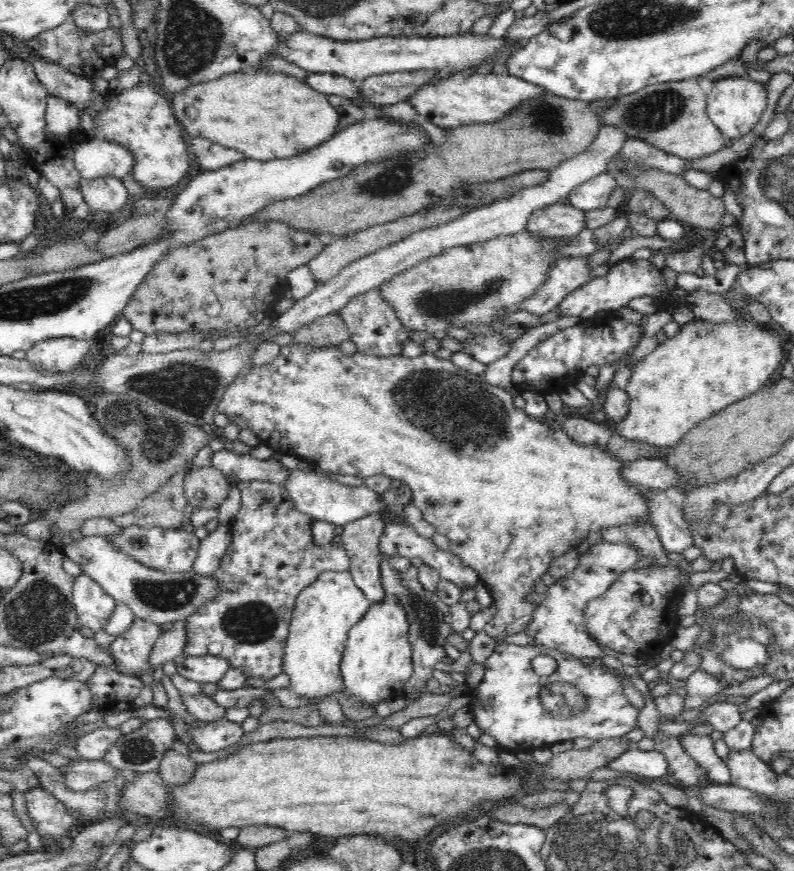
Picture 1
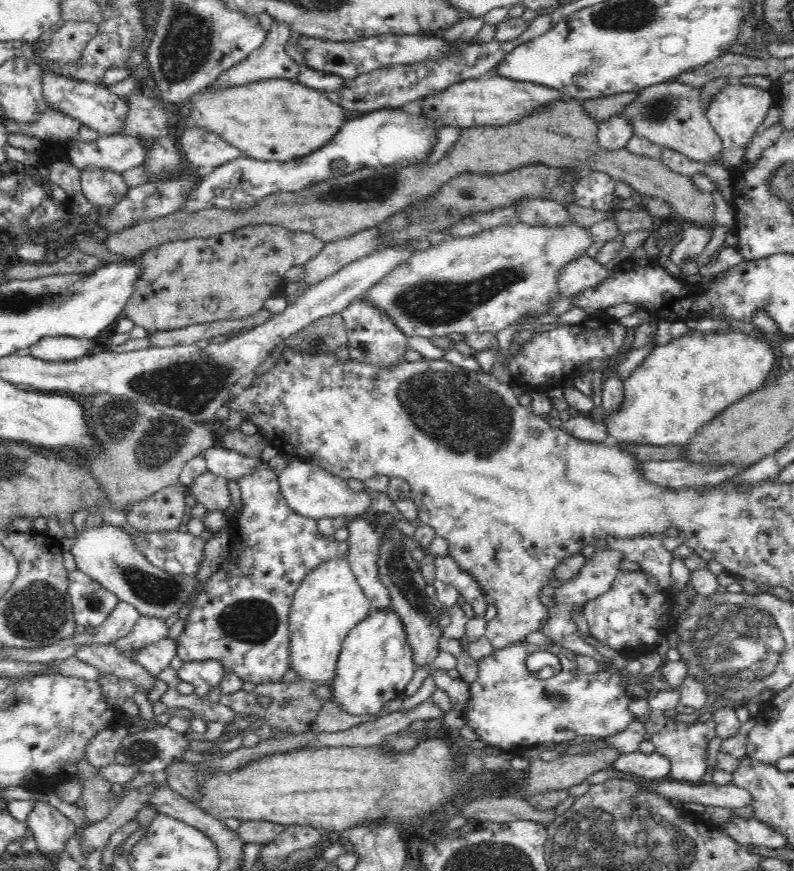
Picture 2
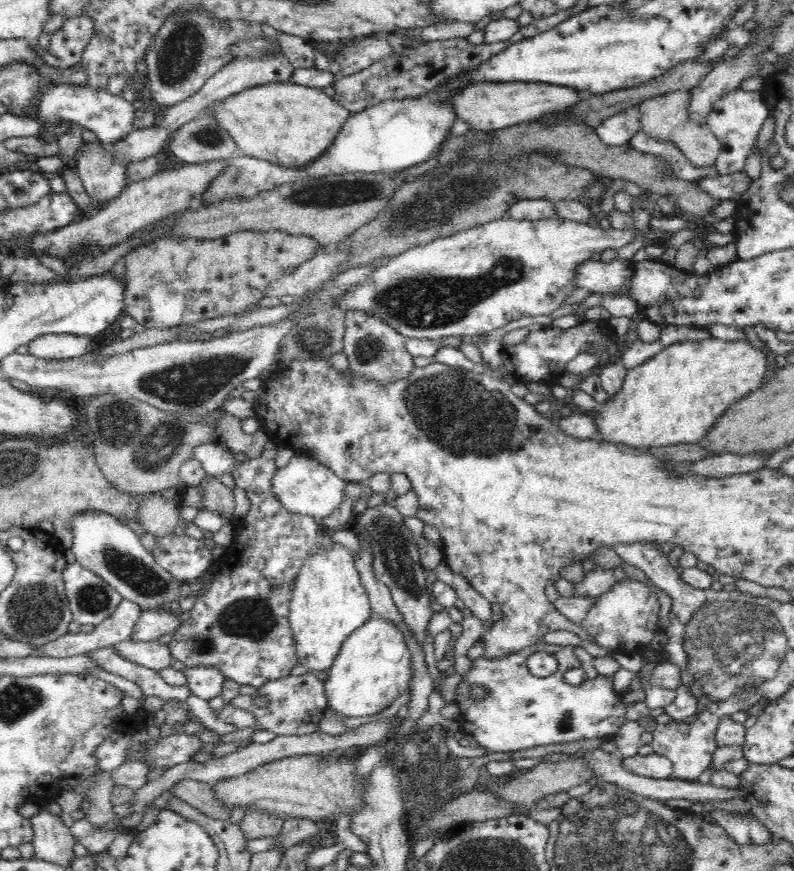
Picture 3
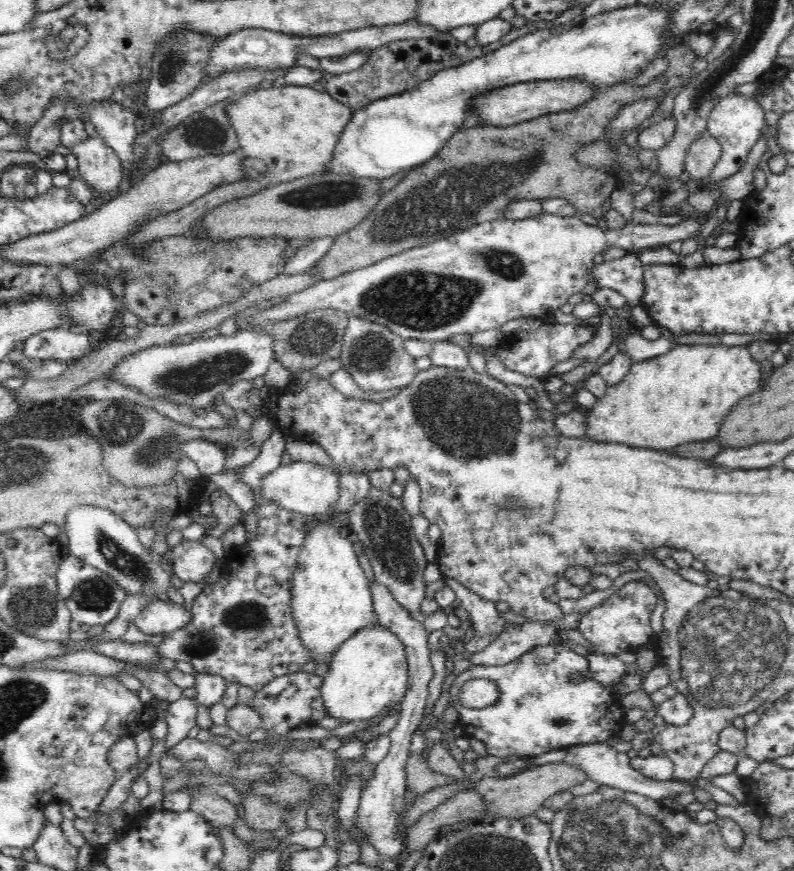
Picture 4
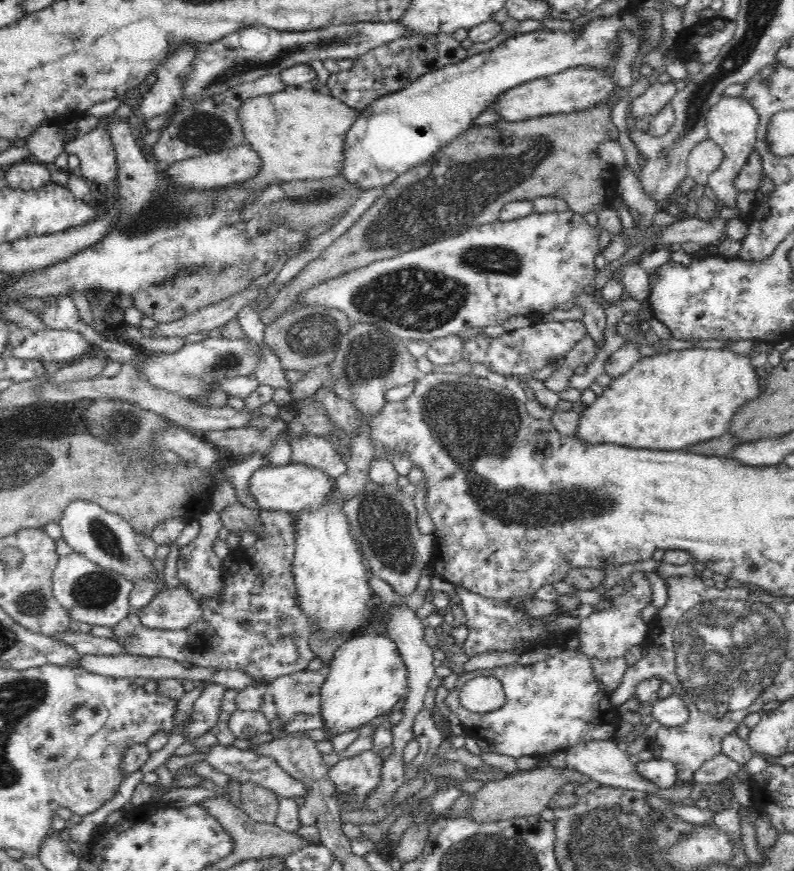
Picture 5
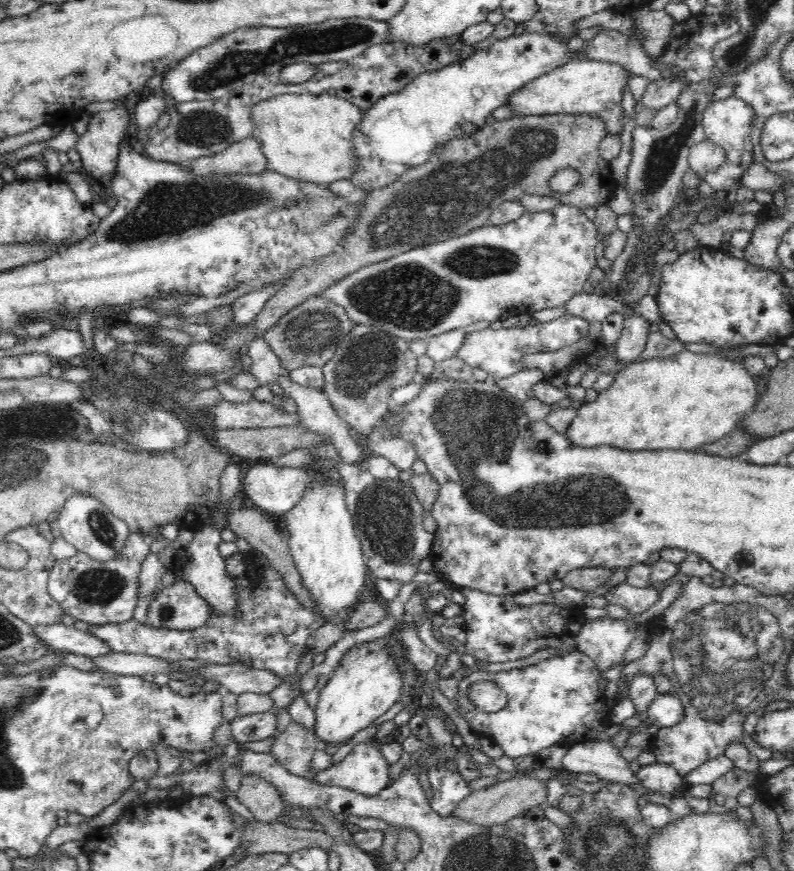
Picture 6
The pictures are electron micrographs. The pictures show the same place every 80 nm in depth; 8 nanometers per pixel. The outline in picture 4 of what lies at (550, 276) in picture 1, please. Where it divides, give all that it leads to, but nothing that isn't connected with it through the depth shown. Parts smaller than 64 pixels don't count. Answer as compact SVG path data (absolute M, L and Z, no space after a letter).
M632 252L616 260L604 261L594 265L589 274L589 282L595 282L600 288L611 288L626 297L629 306L641 304L644 294L644 266Z

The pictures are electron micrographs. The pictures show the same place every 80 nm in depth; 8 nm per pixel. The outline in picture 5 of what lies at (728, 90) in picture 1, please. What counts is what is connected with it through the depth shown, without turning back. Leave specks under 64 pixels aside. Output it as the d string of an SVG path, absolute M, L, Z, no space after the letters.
M722 97L708 111L706 126L709 138L723 150L723 159L718 168L708 176L708 192L715 200L722 200L728 208L736 208L738 193L734 187L734 180L746 164L750 153L756 148L758 111L744 97Z

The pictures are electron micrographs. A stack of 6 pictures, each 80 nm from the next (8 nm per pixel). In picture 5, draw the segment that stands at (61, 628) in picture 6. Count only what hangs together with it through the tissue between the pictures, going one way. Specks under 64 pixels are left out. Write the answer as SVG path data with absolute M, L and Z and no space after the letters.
M66 630L66 632L54 634L52 637L72 645L79 655L118 656L118 654L126 654L124 645L116 639L94 636L90 632Z

